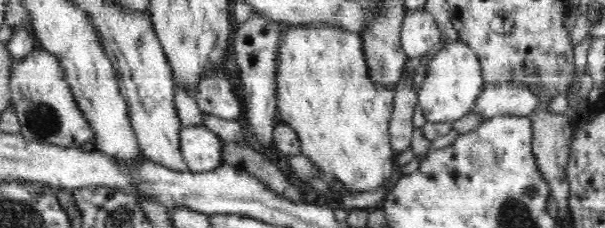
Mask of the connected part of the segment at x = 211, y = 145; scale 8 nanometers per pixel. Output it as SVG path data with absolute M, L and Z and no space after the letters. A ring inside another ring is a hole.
M204 126L183 127L179 147L192 173L208 172L222 163L222 139Z

